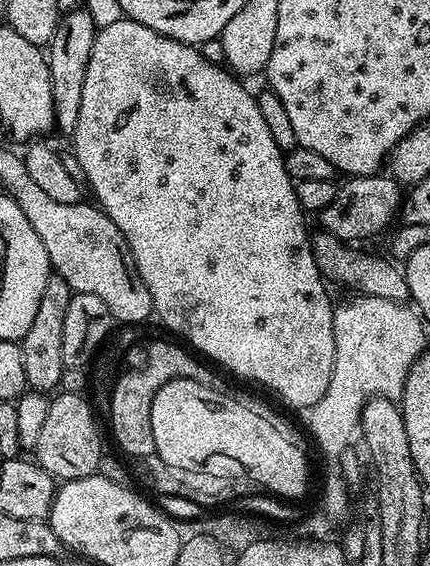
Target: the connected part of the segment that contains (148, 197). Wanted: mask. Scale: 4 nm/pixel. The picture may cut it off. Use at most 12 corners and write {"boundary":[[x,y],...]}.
{"boundary":[[97,29],[96,158],[155,317],[301,411],[334,301],[256,94]]}

